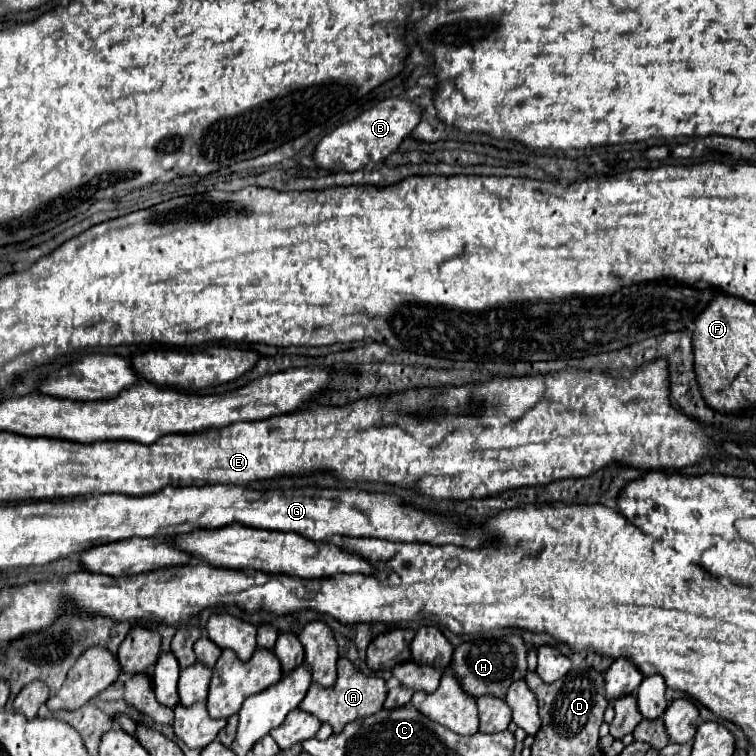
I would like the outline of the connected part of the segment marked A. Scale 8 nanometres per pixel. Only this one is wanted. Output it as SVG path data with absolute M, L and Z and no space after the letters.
M339 658L337 672L339 672L339 678L333 686L323 688L323 686L313 682L307 696L299 704L301 710L317 716L321 722L329 722L333 726L333 732L341 732L345 724L349 724L357 718L365 718L365 716L371 716L371 714L379 712L383 702L385 702L385 696L387 696L387 686L385 686L383 678L365 676L347 658Z

